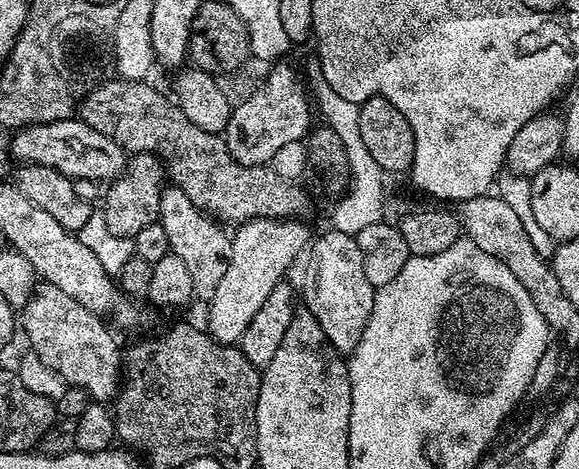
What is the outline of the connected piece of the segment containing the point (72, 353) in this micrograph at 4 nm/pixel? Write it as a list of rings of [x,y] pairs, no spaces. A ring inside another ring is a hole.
[[[41,281],[33,290],[31,300],[26,303],[23,316],[25,316],[25,337],[29,340],[28,348],[51,371],[57,372],[66,386],[82,388],[87,396],[97,403],[109,403],[116,398],[123,376],[123,353],[120,348],[117,350],[117,341],[109,334],[110,326],[98,314],[87,311],[83,303],[71,299],[71,295],[59,291],[59,287]]]

